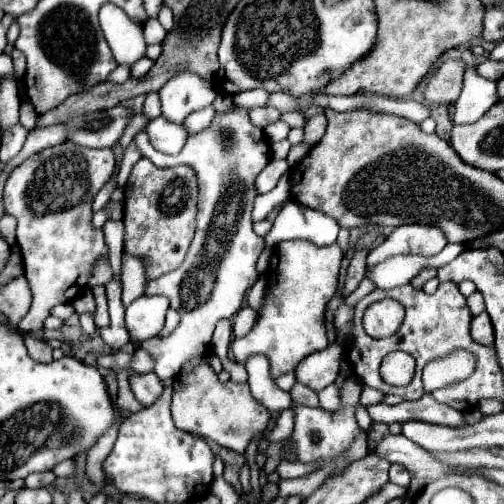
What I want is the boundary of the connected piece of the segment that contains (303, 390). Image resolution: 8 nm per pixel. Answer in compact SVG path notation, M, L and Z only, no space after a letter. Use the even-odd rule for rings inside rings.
M296 382L296 386L290 390L290 396L292 396L294 402L304 404L304 406L312 406L312 408L318 408L318 406L320 406L320 402L318 402L318 394L316 394L314 390L306 388L306 386L300 384L300 382Z

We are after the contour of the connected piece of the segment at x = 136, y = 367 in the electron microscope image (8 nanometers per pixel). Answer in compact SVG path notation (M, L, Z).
M138 348L132 360L132 370L144 374L144 372L152 372L152 366L154 366L154 358L144 348Z

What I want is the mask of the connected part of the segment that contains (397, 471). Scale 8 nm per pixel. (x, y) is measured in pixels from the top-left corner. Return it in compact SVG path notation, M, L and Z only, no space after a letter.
M392 464L392 468L390 468L390 482L400 484L400 486L408 486L410 484L410 474L404 468L400 468L398 464Z

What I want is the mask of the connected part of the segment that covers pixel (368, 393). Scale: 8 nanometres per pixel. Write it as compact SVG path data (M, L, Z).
M363 385L359 403L362 406L381 403L385 394L379 390Z

